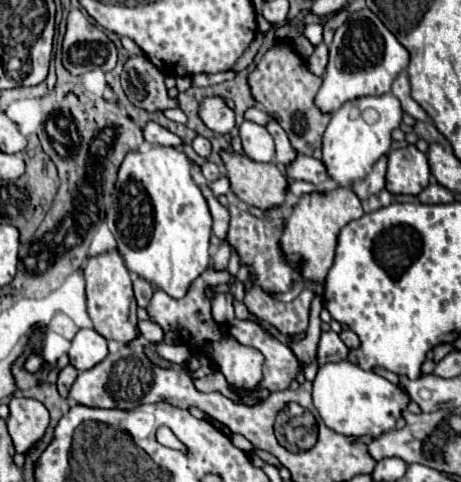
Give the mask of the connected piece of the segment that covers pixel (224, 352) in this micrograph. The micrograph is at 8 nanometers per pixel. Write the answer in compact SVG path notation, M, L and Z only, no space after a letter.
M212 265L206 269L206 273L202 273L202 277L198 277L198 281L194 281L194 285L190 285L190 289L186 291L186 297L182 299L174 299L168 293L162 293L162 289L156 289L146 311L152 323L158 323L164 333L174 331L180 339L180 343L188 345L194 353L204 353L212 365L226 377L228 387L236 389L236 391L258 391L260 389L260 381L262 381L262 363L264 357L258 349L248 347L238 343L234 337L230 337L228 333L228 325L220 325L212 319L212 299L206 297L206 289L216 289L216 285L228 283L230 281L230 273L228 271L218 271Z

